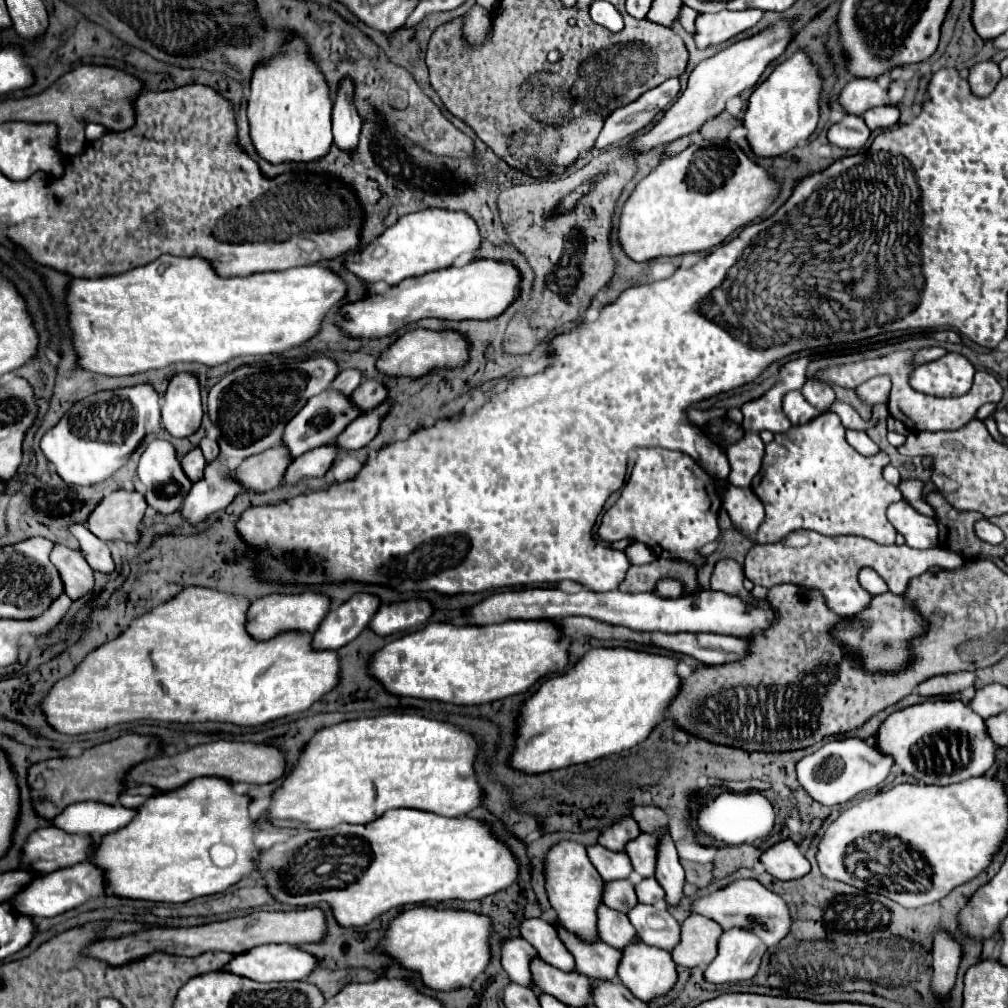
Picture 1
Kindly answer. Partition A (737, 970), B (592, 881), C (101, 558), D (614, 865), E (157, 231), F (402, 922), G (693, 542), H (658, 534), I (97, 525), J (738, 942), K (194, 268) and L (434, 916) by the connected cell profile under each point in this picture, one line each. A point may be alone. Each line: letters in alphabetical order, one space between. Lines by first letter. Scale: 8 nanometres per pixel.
A J
B
C
D
E
F L
G H
I
K

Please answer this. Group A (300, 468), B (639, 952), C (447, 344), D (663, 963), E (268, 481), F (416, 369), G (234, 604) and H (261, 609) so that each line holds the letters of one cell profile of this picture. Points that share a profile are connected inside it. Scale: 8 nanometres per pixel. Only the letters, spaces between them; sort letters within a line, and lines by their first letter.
A
B D
C F
E
G
H

